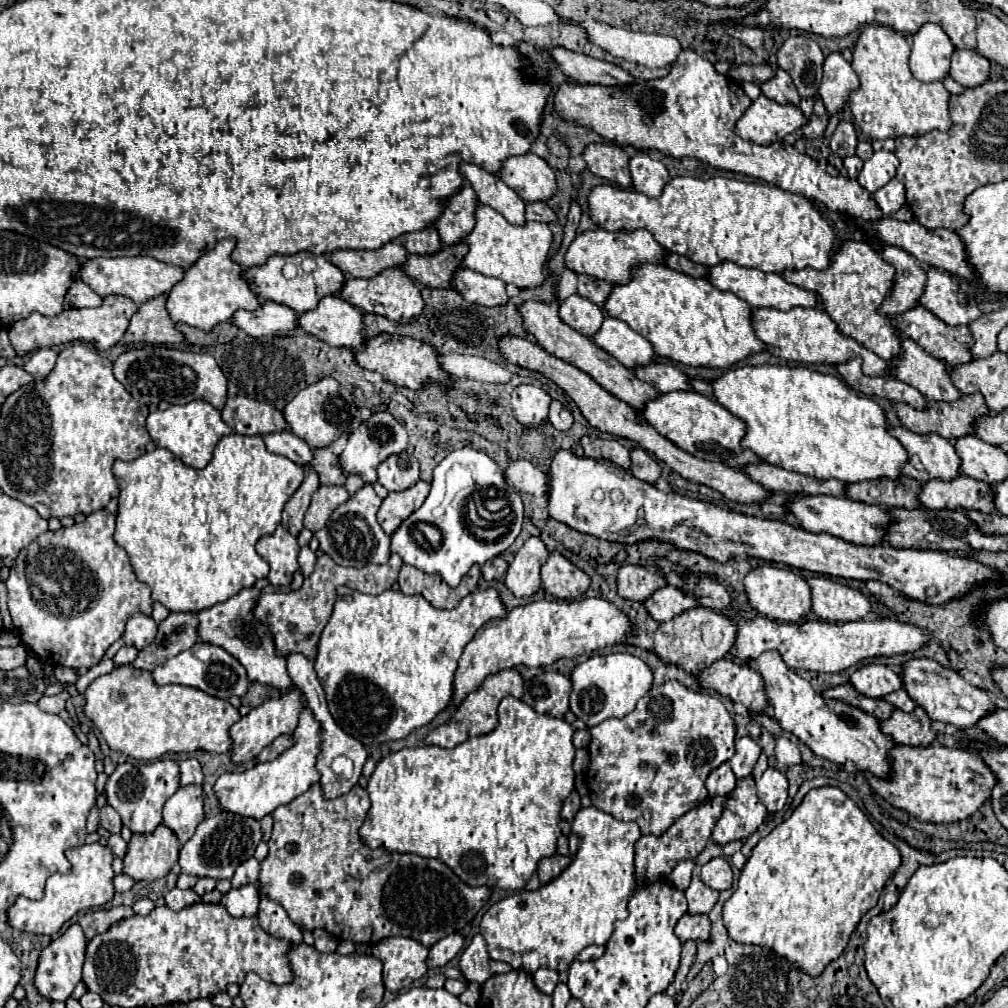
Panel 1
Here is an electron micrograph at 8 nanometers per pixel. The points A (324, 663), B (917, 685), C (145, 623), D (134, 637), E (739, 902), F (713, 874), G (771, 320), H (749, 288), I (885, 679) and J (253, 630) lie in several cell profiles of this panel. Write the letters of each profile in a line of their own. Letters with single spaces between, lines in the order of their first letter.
A
B
C D
E
F
G
H
I
J

